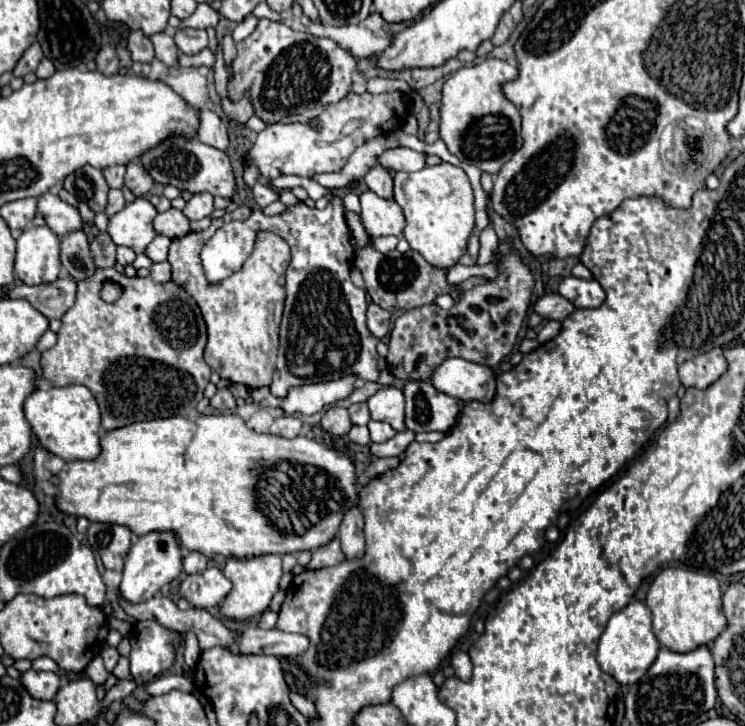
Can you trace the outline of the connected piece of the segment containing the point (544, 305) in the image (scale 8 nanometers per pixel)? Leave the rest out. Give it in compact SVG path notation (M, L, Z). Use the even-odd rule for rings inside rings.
M549 293L545 297L541 297L535 303L535 311L545 317L545 319L555 319L555 321L563 321L567 315L571 315L575 311L575 305L571 305L571 301L567 301L563 295L559 293Z

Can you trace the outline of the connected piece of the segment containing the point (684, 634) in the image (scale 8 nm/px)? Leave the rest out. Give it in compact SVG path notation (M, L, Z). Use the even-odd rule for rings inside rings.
M667 567L651 583L647 591L647 607L653 613L653 633L657 641L675 653L689 653L707 645L727 627L721 607L721 587L713 575Z

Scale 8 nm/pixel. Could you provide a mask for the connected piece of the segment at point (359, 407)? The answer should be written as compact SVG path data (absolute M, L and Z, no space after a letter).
M355 403L349 407L349 415L351 415L351 421L353 425L367 425L371 421L371 415L369 415L369 409L365 403Z

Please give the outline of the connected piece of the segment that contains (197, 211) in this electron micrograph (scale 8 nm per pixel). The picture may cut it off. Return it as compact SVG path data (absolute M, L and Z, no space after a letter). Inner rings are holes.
M195 193L189 201L187 207L183 209L187 219L203 219L213 213L213 195L211 193Z

